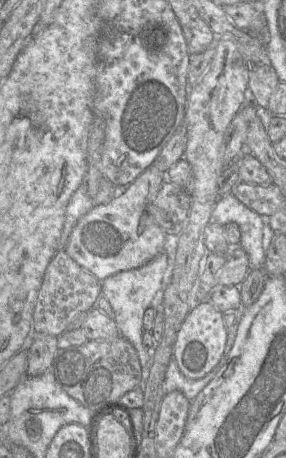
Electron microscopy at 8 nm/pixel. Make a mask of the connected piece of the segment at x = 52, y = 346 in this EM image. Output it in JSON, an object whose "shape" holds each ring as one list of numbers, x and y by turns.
{"shape":[[34,334,34,341,28,351,28,376,40,376,51,370,58,349,58,337,48,334]]}

